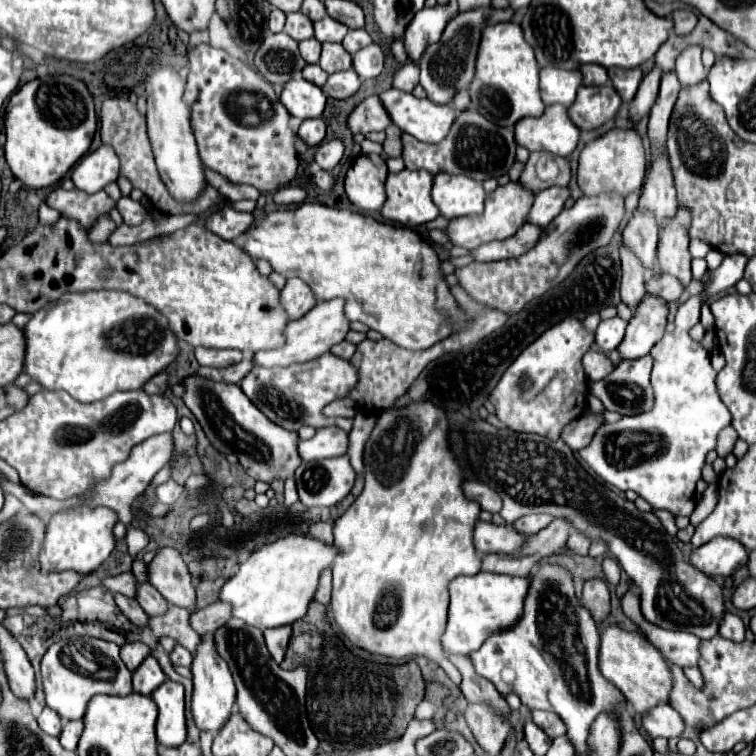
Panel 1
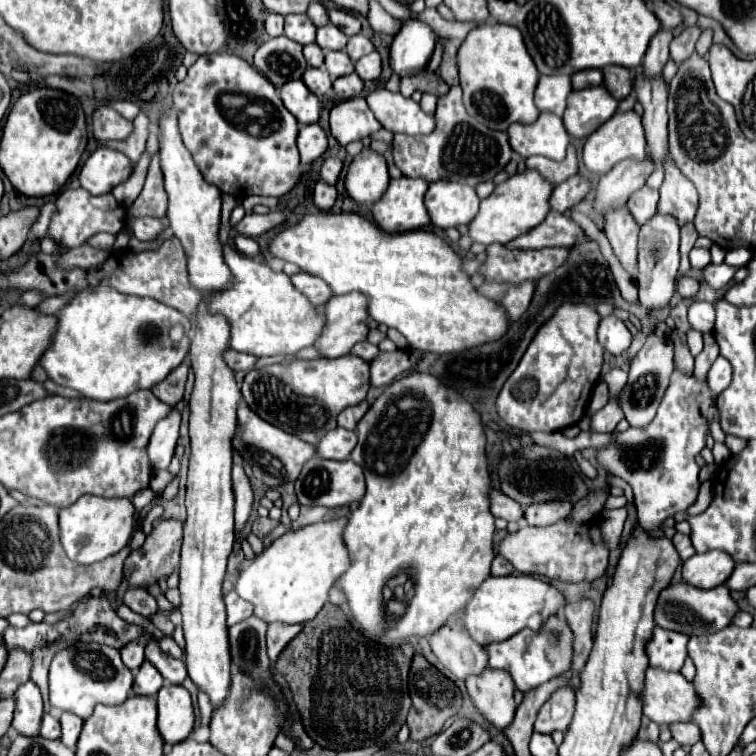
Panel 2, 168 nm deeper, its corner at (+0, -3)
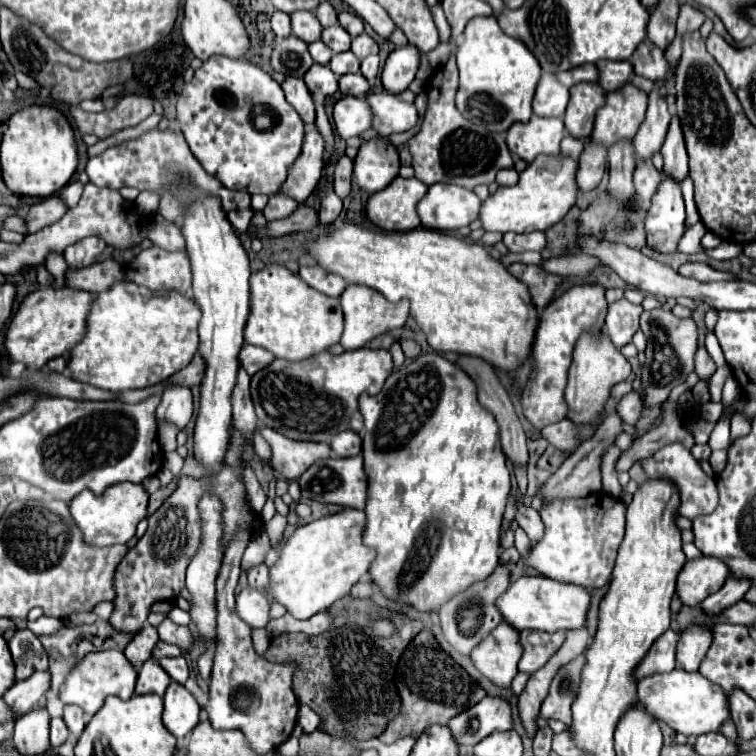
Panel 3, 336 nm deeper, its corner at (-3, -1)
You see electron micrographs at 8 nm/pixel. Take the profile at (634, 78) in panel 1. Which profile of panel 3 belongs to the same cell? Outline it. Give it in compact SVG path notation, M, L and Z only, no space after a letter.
M599 61L597 69L599 69L599 85L607 93L627 85L633 75L633 65L629 61Z

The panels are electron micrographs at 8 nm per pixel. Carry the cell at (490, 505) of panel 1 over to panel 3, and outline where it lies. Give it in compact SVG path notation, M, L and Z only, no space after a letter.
M521 499L517 501L517 513L515 513L517 525L529 535L531 541L537 541L543 535L543 523L539 517L539 511L525 505Z

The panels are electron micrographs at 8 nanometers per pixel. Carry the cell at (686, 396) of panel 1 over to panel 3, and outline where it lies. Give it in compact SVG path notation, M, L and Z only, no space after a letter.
M675 441L675 443L669 443L661 449L657 449L657 453L653 457L647 457L647 459L641 459L639 461L643 471L645 471L645 477L647 479L665 479L669 483L673 483L679 491L679 513L687 519L695 519L699 515L705 515L705 513L711 513L715 507L717 507L717 487L715 487L715 479L707 477L705 471L701 469L699 461L691 455L689 449L683 447L683 443Z

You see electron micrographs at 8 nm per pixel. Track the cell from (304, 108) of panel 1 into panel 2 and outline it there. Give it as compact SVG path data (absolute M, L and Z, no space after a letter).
M290 81L284 83L280 89L280 97L286 105L286 109L302 123L312 125L320 117L320 103L316 95L308 91L308 87L302 81Z

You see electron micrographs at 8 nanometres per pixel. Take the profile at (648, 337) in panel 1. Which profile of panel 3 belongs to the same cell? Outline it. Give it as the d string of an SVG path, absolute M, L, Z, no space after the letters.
M663 179L645 219L647 247L659 253L675 253L685 233L685 205L681 187L673 179Z

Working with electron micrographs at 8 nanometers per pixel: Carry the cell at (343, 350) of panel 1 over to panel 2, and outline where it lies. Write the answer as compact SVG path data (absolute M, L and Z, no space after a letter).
M362 341L362 343L356 343L354 347L352 347L352 353L354 355L358 355L358 357L362 357L362 359L366 359L366 361L370 361L370 359L374 359L376 355L378 355L378 347L376 345L372 345L372 343L368 343L368 341Z

